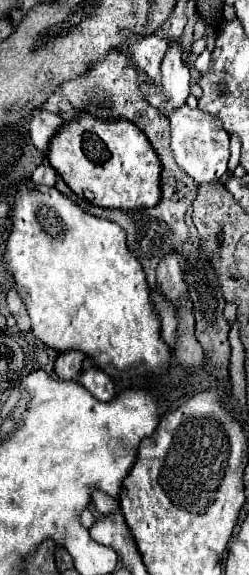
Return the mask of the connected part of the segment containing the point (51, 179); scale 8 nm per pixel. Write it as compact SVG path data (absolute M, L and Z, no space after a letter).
M40 164L32 174L32 182L34 184L44 184L44 186L54 186L54 182L56 182L54 168L50 164Z

